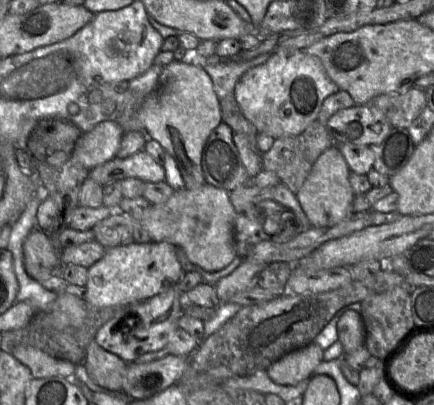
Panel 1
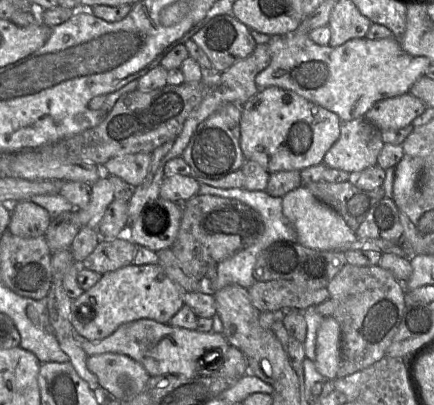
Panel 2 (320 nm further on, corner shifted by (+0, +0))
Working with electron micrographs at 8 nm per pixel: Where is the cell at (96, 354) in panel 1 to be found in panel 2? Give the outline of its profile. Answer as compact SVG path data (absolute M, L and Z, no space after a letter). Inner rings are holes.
M130 264L103 274L93 287L73 300L69 320L79 335L100 341L127 322L149 319L167 324L183 305L183 291L159 264Z

